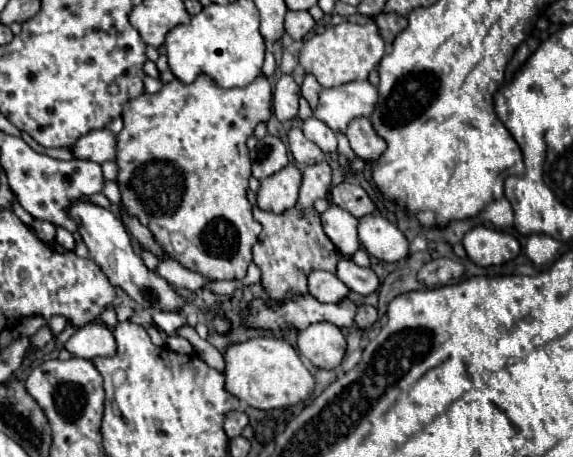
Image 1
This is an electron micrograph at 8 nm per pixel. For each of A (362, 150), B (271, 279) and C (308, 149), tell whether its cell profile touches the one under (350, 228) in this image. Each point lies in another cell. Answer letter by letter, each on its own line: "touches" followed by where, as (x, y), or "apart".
A: apart
B: touches (328, 237)
C: apart

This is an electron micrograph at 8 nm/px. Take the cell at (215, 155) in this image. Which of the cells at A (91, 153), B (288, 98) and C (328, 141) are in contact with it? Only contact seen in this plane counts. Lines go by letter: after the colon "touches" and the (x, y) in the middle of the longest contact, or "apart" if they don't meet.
A: touches (117, 147)
B: touches (271, 98)
C: apart

